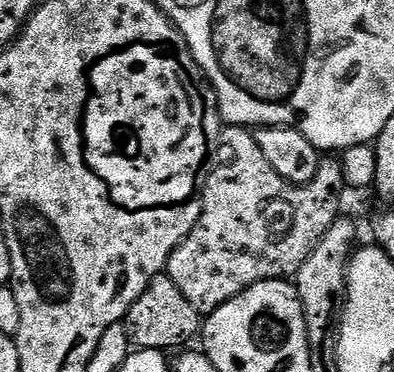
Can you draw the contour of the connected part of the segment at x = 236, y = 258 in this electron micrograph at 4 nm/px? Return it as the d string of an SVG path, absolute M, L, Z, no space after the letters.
M243 127L224 128L223 132L219 135L219 146L215 152L215 164L212 165L211 173L207 177L207 182L203 188L201 215L197 219L197 223L193 227L191 234L172 251L171 258L167 261L166 276L171 277L173 283L177 283L178 289L181 290L181 295L185 295L185 299L189 299L189 303L193 303L193 307L200 315L211 314L218 305L223 305L229 299L241 295L249 287L256 285L258 281L282 281L294 278L296 271L301 267L301 263L305 263L305 259L309 259L313 247L317 247L317 243L323 238L325 231L329 231L331 224L341 216L339 200L342 199L343 193L345 194L345 186L343 183L342 164L320 164L317 175L312 181L308 181L306 185L294 185L293 183L289 183L277 171L273 171L273 167L269 167L269 162L265 160L265 155L261 155L261 147L257 147L254 132L248 131Z

